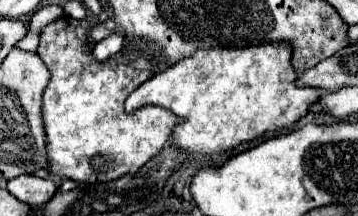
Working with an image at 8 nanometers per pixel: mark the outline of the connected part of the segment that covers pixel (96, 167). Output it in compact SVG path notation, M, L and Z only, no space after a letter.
M63 17L59 21L49 23L41 31L41 43L37 55L43 59L47 69L51 71L51 81L43 93L43 127L47 141L47 163L49 171L61 179L73 179L83 183L107 183L119 179L123 175L137 173L151 157L155 157L163 145L169 141L171 131L177 123L177 117L161 107L149 105L139 111L127 115L123 111L125 99L151 77L151 63L147 55L137 53L117 53L107 63L93 61L91 41L89 41L89 21L77 21L71 17Z

